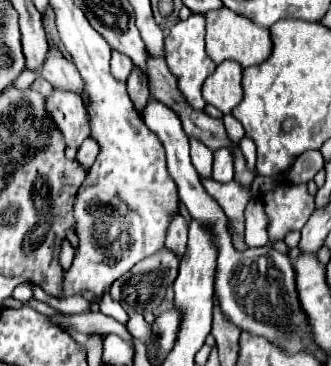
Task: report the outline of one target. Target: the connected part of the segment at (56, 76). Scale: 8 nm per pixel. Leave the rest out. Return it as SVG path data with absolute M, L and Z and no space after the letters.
M56 44L48 46L48 54L40 68L40 76L46 78L50 84L56 84L58 88L70 88L70 92L78 92L80 96L84 94L82 78L80 78L76 66L60 52L60 48Z

